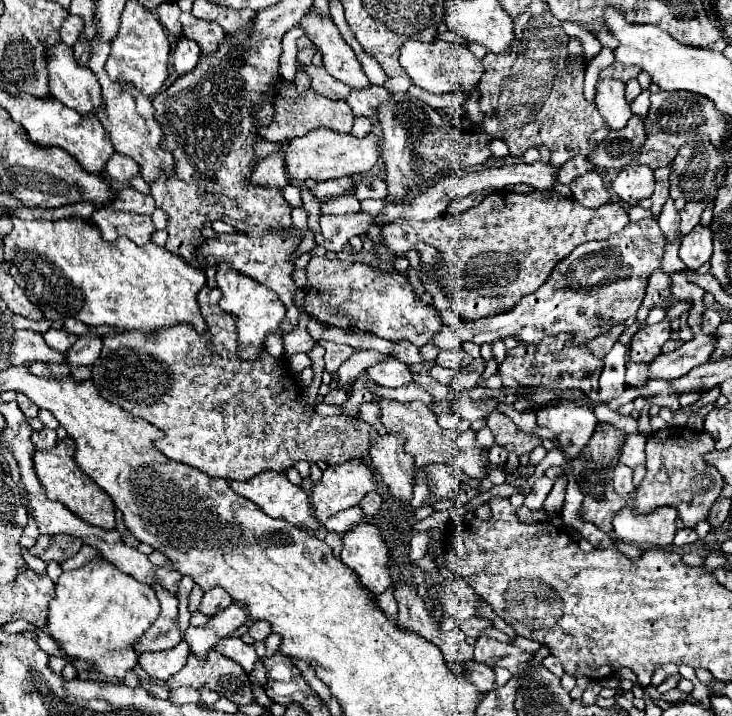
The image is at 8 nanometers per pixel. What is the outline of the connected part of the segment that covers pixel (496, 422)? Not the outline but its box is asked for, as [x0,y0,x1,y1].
[487,411,541,455]

